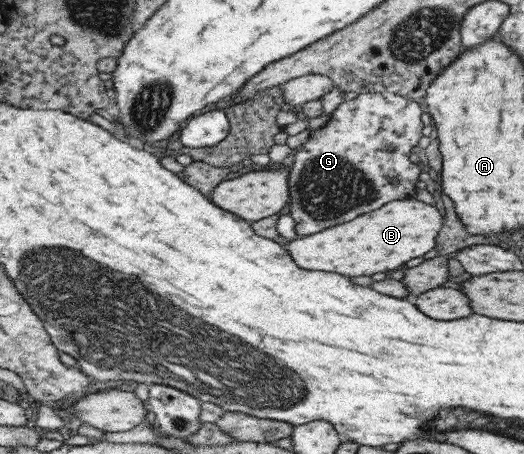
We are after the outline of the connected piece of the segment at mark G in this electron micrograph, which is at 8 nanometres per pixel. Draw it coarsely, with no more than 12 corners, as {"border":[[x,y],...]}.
{"border":[[366,91],[293,151],[300,239],[414,197],[420,101]]}

